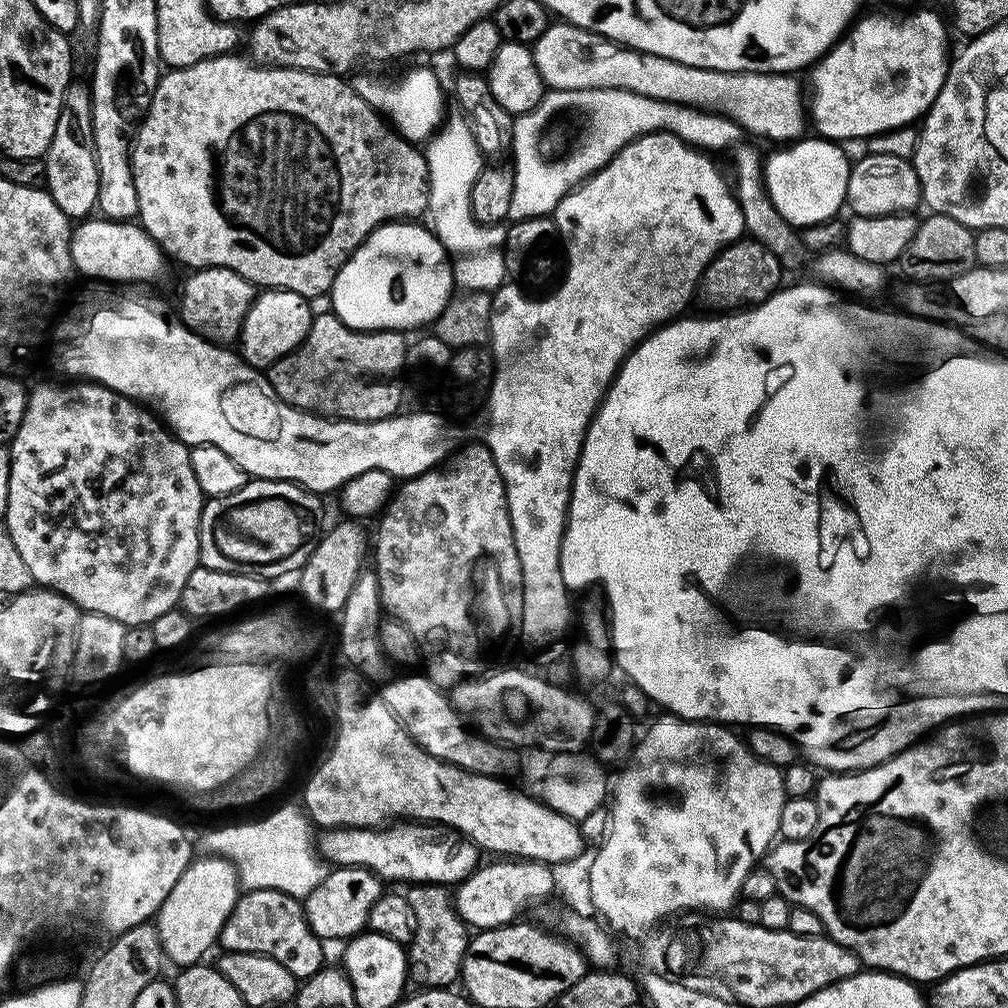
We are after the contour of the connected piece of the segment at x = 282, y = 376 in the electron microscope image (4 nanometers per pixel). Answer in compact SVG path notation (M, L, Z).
M334 314L317 315L312 321L312 329L304 343L290 356L283 356L270 368L272 388L282 400L287 400L294 408L311 412L317 416L333 420L355 420L370 423L393 417L401 411L400 399L404 392L396 379L400 371L409 363L409 341L404 341L405 333L400 330L361 330L346 326Z

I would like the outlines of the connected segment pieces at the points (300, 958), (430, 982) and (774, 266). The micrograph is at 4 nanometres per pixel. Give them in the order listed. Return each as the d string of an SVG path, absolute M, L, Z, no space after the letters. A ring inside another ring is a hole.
M254 889L241 895L236 909L220 932L218 944L224 952L253 952L274 958L278 962L282 962L297 978L313 976L326 964L326 960L324 960L325 945L316 935L315 930L308 925L308 916L304 912L303 903L278 889Z
M435 882L413 884L407 889L406 897L412 904L416 916L414 980L424 988L446 988L455 985L461 979L464 956L468 953L470 928L465 924L464 918L456 912L456 905L449 889Z
M741 238L735 244L728 245L708 267L702 281L702 296L716 308L744 310L749 306L764 303L779 292L782 287L780 279L784 268L780 265L781 257L755 238Z

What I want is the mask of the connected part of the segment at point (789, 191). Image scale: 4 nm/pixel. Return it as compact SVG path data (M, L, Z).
M827 143L817 148L804 148L796 160L780 160L767 165L766 182L772 205L782 214L782 218L797 229L824 224L837 215L840 207L845 207L848 198L849 161L831 160Z

